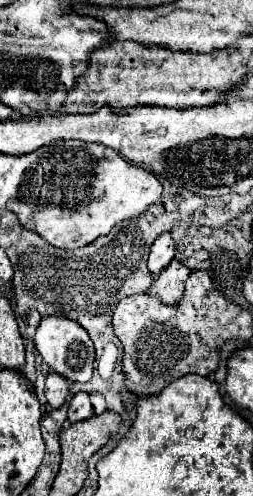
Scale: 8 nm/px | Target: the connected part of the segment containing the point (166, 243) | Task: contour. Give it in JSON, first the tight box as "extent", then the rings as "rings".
{"extent":[149,233,175,275],"rings":[[[163,233],[155,239],[155,243],[151,245],[151,253],[149,253],[149,271],[153,275],[159,275],[161,269],[165,269],[165,265],[169,265],[169,261],[175,255],[175,245],[171,239],[171,233]]]}

